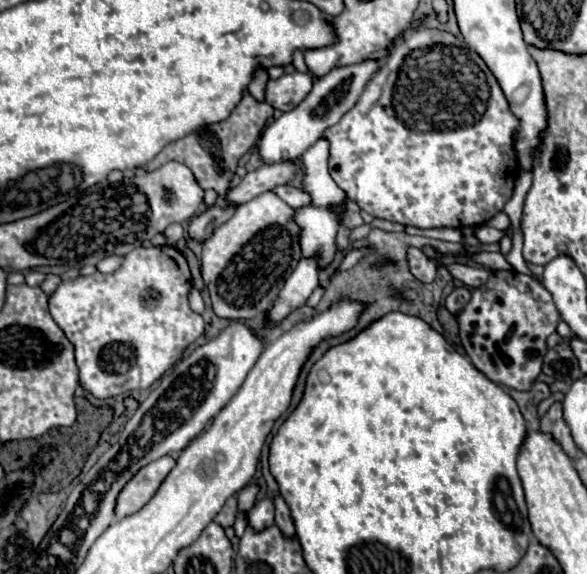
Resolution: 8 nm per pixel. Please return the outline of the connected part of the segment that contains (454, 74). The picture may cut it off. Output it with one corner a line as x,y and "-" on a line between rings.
440,29
408,31
406,37
394,45
392,53
384,61
384,69
380,67
380,71
376,73
376,79
386,79
378,93
378,99
374,99
372,105
366,105
366,101
370,101
370,95
364,91
360,101
348,111
348,115
344,115
332,129
324,133
324,137
330,141
330,175
334,183
348,195
348,199
356,201
362,211
368,211
374,217
410,225
410,227
420,227
420,229
432,229
432,227
464,229
470,225
480,225
492,219
496,213
500,213
512,195
512,181
516,179
516,173
518,173
516,153
512,149
518,119
510,113
508,101
502,89
498,87
498,81
494,79
486,63
480,59
480,55
472,51
464,41
450,35
448,31
440,31

